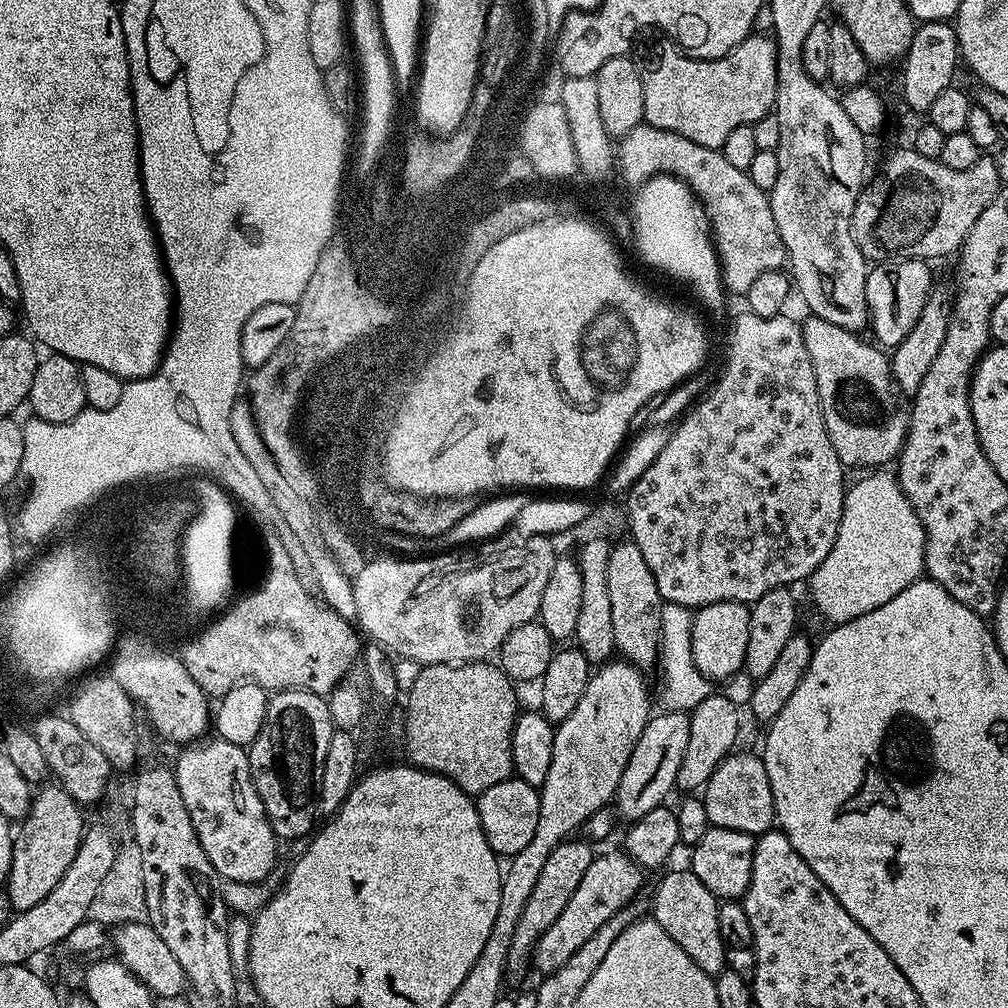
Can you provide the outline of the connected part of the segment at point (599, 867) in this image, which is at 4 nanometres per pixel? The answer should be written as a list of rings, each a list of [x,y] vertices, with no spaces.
[[[623,850],[593,855],[586,874],[582,874],[582,882],[578,882],[578,890],[574,890],[570,902],[566,902],[562,914],[558,914],[554,926],[547,928],[538,938],[532,950],[534,968],[540,974],[547,974],[562,966],[562,962],[566,962],[566,958],[570,958],[570,954],[590,938],[590,934],[597,932],[603,924],[610,922],[610,918],[614,918],[614,914],[618,914],[618,910],[637,899],[636,891],[644,884],[643,875],[640,865],[635,864]]]

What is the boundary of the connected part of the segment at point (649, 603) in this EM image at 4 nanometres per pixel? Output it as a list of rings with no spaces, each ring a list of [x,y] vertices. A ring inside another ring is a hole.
[[[624,538],[621,544],[612,544],[606,578],[610,582],[610,610],[614,617],[616,652],[636,668],[655,669],[660,659],[659,614],[662,601],[658,594],[658,586],[654,586],[654,574],[650,566],[646,566],[646,558],[642,558],[642,550],[638,550],[638,546],[630,538]]]

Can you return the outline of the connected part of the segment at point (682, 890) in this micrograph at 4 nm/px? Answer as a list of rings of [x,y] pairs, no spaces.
[[[684,870],[668,872],[661,878],[652,896],[650,916],[658,922],[658,926],[662,926],[662,930],[666,930],[666,934],[670,934],[670,938],[674,938],[674,942],[678,942],[678,946],[682,946],[682,950],[686,950],[686,954],[690,954],[690,958],[694,958],[696,965],[715,978],[726,967],[722,934],[718,934],[719,909],[718,897],[706,890],[692,871]]]

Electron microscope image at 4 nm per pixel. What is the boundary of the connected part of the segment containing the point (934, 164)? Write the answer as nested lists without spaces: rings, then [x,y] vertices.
[[[904,146],[880,168],[876,177],[869,179],[860,189],[860,197],[854,206],[852,215],[852,237],[862,250],[865,261],[883,262],[886,260],[936,260],[939,256],[959,253],[964,239],[970,234],[978,214],[990,206],[1001,186],[995,159],[991,155],[981,155],[980,161],[970,170],[950,170],[942,166],[939,160],[922,158],[910,146]]]

